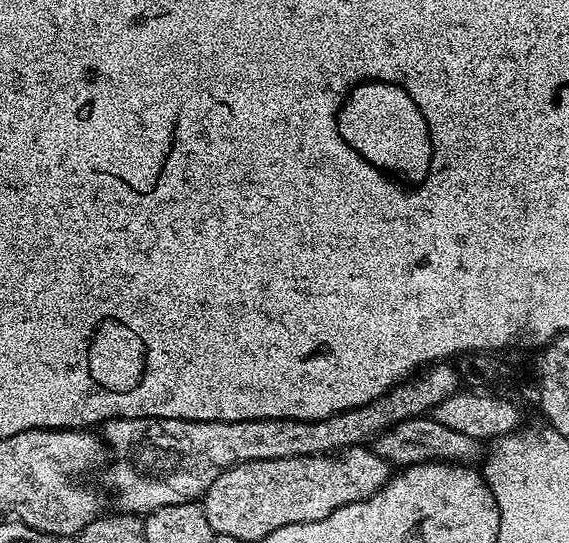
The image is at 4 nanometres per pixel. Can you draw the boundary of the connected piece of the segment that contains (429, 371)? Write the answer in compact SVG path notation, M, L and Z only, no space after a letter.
M438 363L428 366L424 371L418 372L407 381L402 381L400 385L395 386L394 389L389 390L389 392L383 394L379 399L375 399L369 405L364 405L358 409L349 409L345 413L336 413L333 417L328 417L326 421L289 421L285 417L283 419L259 419L258 421L188 421L187 419L159 419L158 417L136 417L135 419L113 417L110 421L104 422L103 430L105 429L105 433L103 432L103 440L108 452L111 454L107 470L109 469L109 481L113 484L114 491L117 492L116 508L127 513L148 515L159 507L171 507L175 503L187 503L188 501L197 501L204 498L205 492L211 487L211 483L215 483L215 479L219 479L219 475L223 475L223 471L227 471L232 465L247 463L255 459L337 455L342 451L364 446L366 443L372 442L378 433L382 433L384 429L390 429L395 423L411 419L412 417L426 416L436 405L443 403L443 399L447 399L452 393L458 392L462 388L461 377L451 366L452 364L449 363Z

